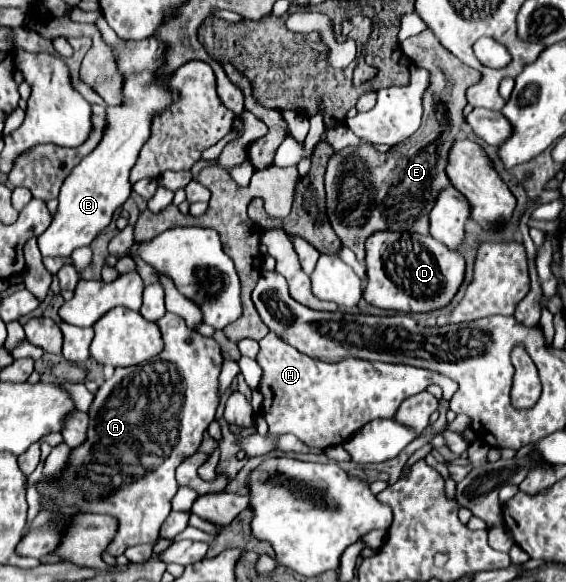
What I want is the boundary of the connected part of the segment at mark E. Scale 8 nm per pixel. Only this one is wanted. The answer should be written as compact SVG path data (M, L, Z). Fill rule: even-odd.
M425 28L421 34L401 42L401 50L419 68L431 70L429 88L423 94L423 124L421 128L389 152L377 152L373 144L361 142L355 150L343 148L329 160L325 174L327 216L343 242L351 248L361 264L365 264L365 240L377 230L399 230L429 234L429 212L437 194L451 182L445 174L447 154L457 138L467 104L465 90L479 82L479 72L457 60L447 48L439 50L441 42Z

